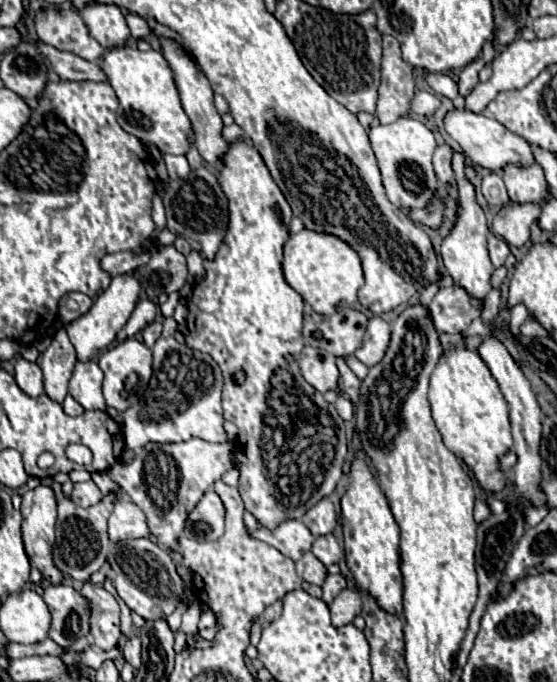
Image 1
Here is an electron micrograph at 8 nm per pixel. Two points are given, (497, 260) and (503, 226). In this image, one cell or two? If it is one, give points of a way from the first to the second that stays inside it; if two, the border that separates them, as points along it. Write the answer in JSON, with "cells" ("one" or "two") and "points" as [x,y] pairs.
{"cells":"two","points":[[492,232],[493,235],[496,235],[497,237],[501,237],[501,239],[504,239],[509,244],[509,247],[513,249]]}

